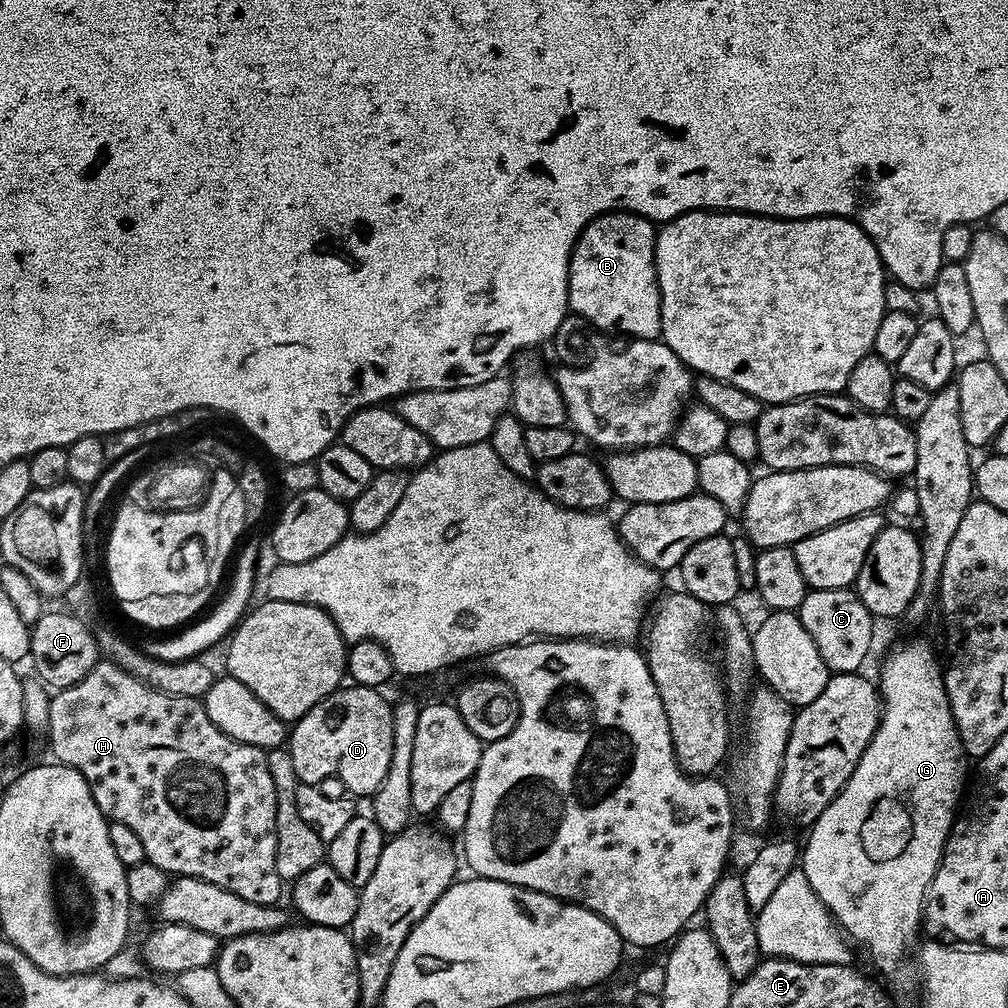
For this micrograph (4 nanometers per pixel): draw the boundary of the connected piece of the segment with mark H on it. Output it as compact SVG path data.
M100 662L94 670L90 670L90 674L86 674L86 678L82 678L82 682L69 688L61 688L52 696L46 744L47 747L52 747L52 752L56 755L53 756L55 763L65 764L68 768L78 770L82 778L86 778L90 794L94 802L98 802L98 810L102 810L102 814L109 821L122 822L130 826L134 834L138 834L147 863L176 876L193 876L199 880L214 882L214 886L222 886L222 890L230 890L230 894L238 894L238 898L246 898L246 902L276 904L279 901L282 881L276 865L276 795L274 778L270 778L270 766L265 749L240 744L234 738L222 734L222 730L218 730L218 726L210 722L200 700L162 694L146 686L129 672L123 672L117 664Z

